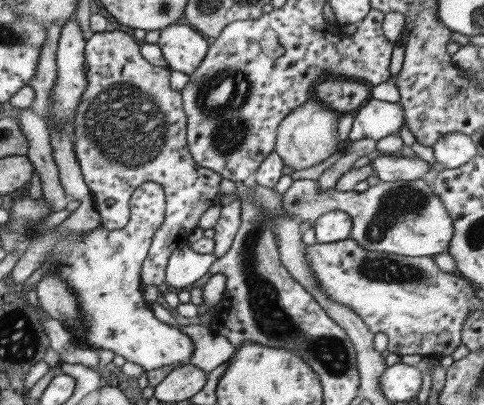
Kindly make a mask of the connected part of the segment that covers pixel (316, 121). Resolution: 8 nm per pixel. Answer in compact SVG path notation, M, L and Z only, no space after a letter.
M308 98L278 123L276 134L274 152L280 156L284 166L299 171L317 165L337 152L338 117L318 100Z

